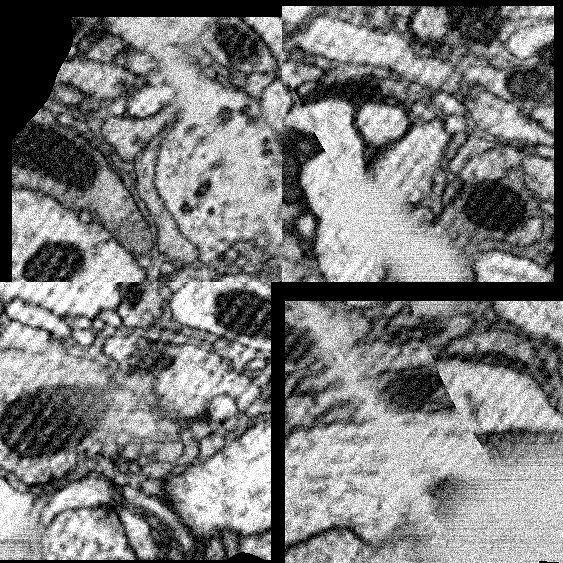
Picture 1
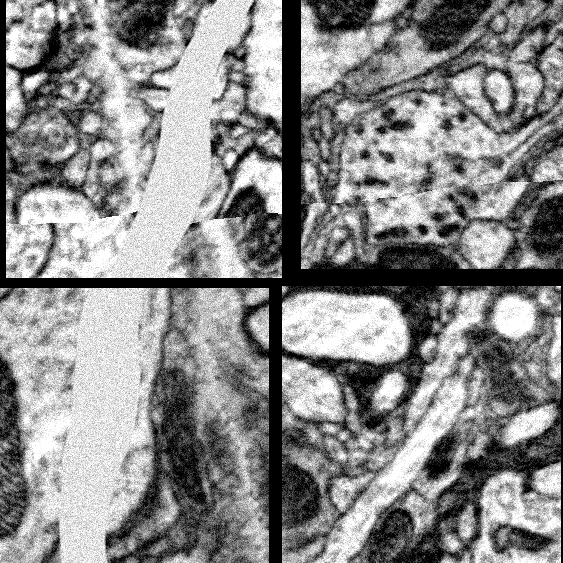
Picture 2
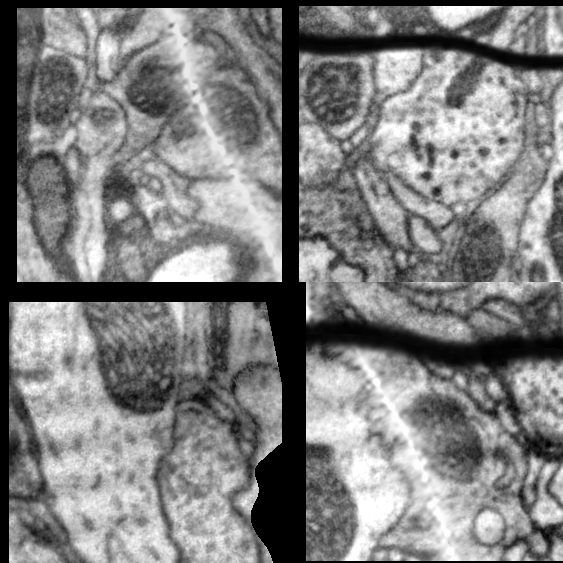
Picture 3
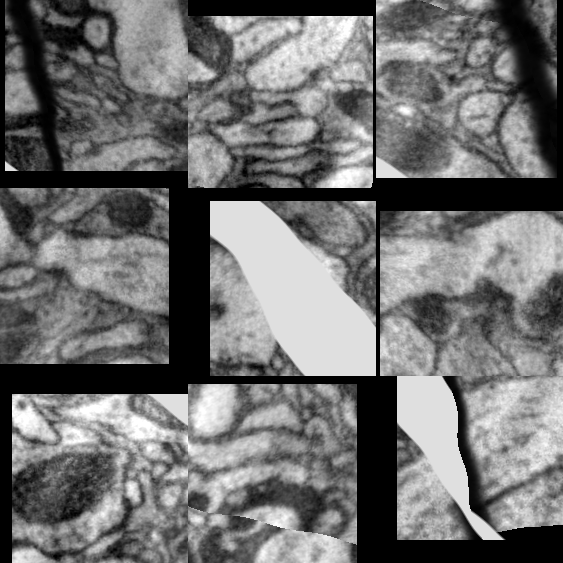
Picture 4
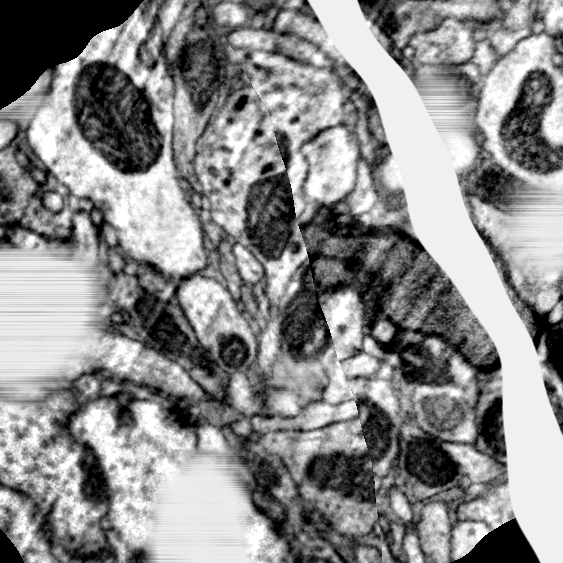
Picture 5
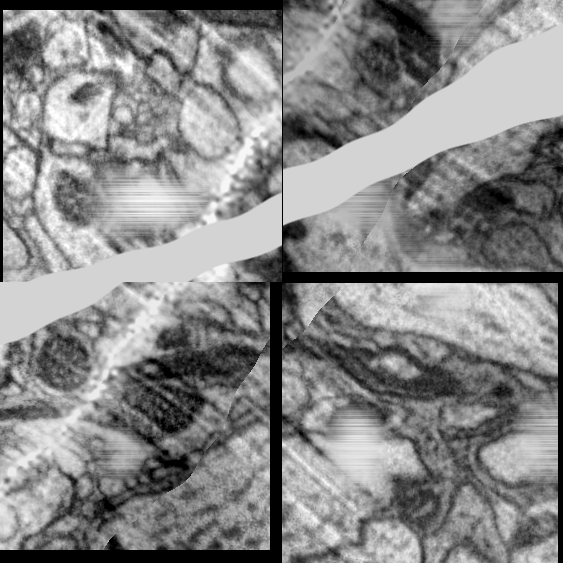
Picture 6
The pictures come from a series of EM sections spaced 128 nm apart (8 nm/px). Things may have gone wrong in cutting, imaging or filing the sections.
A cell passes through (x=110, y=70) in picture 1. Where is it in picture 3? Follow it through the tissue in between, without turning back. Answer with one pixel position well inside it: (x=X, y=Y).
(x=391, y=217)

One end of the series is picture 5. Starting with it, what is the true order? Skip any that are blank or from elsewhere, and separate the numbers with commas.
5, 3, 2, 1, 4, 6

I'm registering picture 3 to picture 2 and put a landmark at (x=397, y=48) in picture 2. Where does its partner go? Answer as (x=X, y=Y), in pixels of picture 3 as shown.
(x=514, y=226)

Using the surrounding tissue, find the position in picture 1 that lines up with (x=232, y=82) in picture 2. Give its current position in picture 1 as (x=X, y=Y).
(x=132, y=339)

